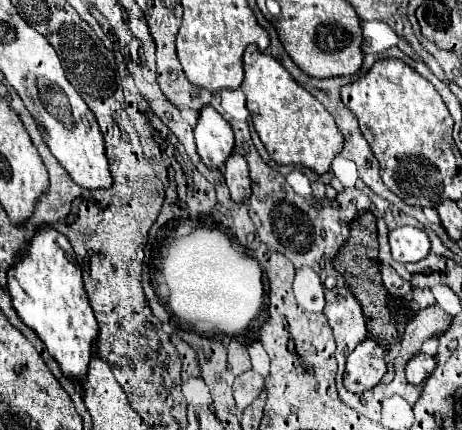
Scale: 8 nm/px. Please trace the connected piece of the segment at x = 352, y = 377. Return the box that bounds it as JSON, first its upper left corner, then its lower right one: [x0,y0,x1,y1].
[344,338,386,394]

